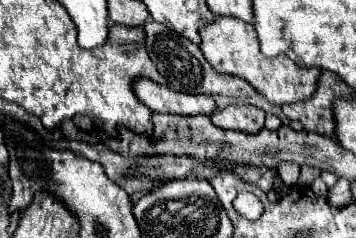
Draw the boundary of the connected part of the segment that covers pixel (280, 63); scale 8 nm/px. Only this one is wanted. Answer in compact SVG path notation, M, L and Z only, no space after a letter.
M216 17L212 23L204 25L200 29L200 49L206 57L206 61L220 73L236 75L244 81L248 81L258 93L262 93L270 103L284 105L284 103L296 103L300 99L308 99L316 91L316 81L320 77L320 71L316 67L300 67L292 63L286 55L276 55L268 59L262 55L256 29L252 23L244 23L242 19L232 17Z

